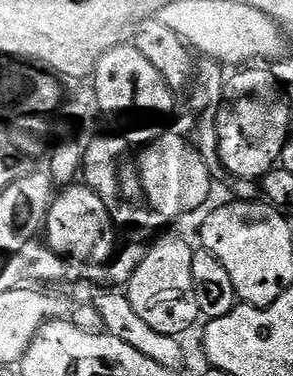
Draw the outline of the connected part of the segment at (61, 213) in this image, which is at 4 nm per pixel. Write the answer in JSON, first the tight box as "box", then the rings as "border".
{"box":[45,183,117,267],"border":[[[72,183],[54,198],[47,212],[45,222],[45,243],[68,262],[80,261],[86,267],[104,265],[116,252],[115,236],[117,230],[111,221],[101,195],[97,195],[85,183]]]}

